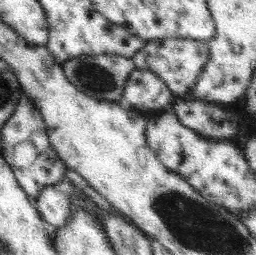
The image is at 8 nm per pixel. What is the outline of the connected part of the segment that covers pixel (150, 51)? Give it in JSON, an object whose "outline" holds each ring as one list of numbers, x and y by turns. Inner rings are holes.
{"outline":[[183,38,148,41,142,50,131,56,135,69,150,70,165,82,165,86,176,96,185,96,197,83,197,77,204,71,209,60,209,50,205,41]]}

